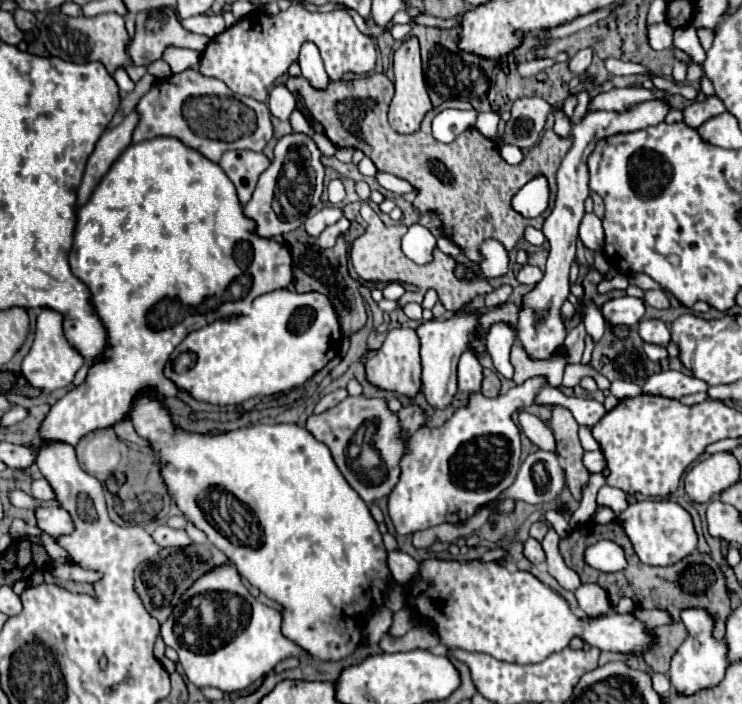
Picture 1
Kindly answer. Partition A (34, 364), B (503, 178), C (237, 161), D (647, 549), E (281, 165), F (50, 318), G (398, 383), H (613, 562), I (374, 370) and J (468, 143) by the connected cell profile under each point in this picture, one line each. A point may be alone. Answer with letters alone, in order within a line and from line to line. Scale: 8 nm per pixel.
A F
B J
C
D
E
G I
H

